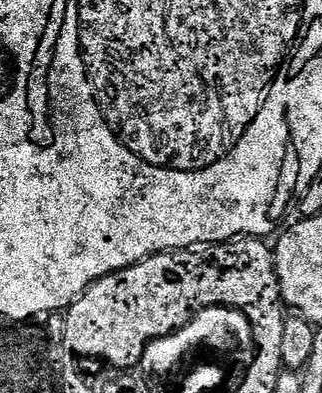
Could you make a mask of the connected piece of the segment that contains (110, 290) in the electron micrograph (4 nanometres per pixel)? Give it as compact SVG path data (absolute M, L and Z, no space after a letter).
M244 236L226 244L212 245L202 252L192 248L155 254L136 266L95 282L66 311L67 324L63 332L72 343L72 350L101 354L99 362L111 368L117 364L129 364L133 368L135 340L147 334L166 340L182 326L190 327L197 314L211 307L237 304L233 296L253 296L253 284L257 284L259 300L267 300L267 296L273 296L271 300L283 300L275 271L275 255L267 244L262 238Z

